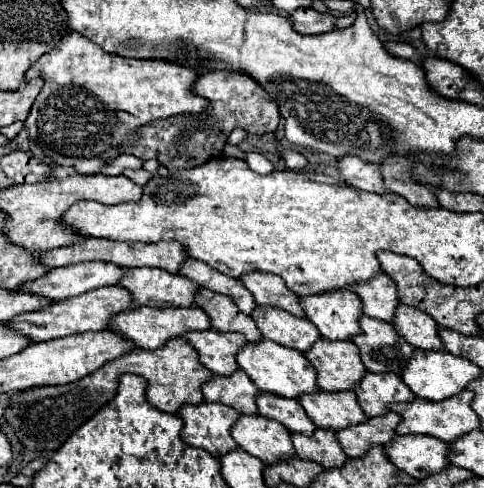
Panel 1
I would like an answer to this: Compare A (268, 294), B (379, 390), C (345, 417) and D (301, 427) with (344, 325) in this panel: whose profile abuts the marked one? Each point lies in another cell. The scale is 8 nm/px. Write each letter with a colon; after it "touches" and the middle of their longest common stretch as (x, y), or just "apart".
A: touches (302, 307)
B: apart
C: apart
D: apart

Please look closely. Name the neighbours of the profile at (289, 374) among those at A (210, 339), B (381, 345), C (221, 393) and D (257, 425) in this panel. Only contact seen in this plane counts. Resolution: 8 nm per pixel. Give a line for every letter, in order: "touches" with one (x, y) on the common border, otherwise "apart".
A: touches (236, 355)
B: apart
C: touches (250, 379)
D: apart

